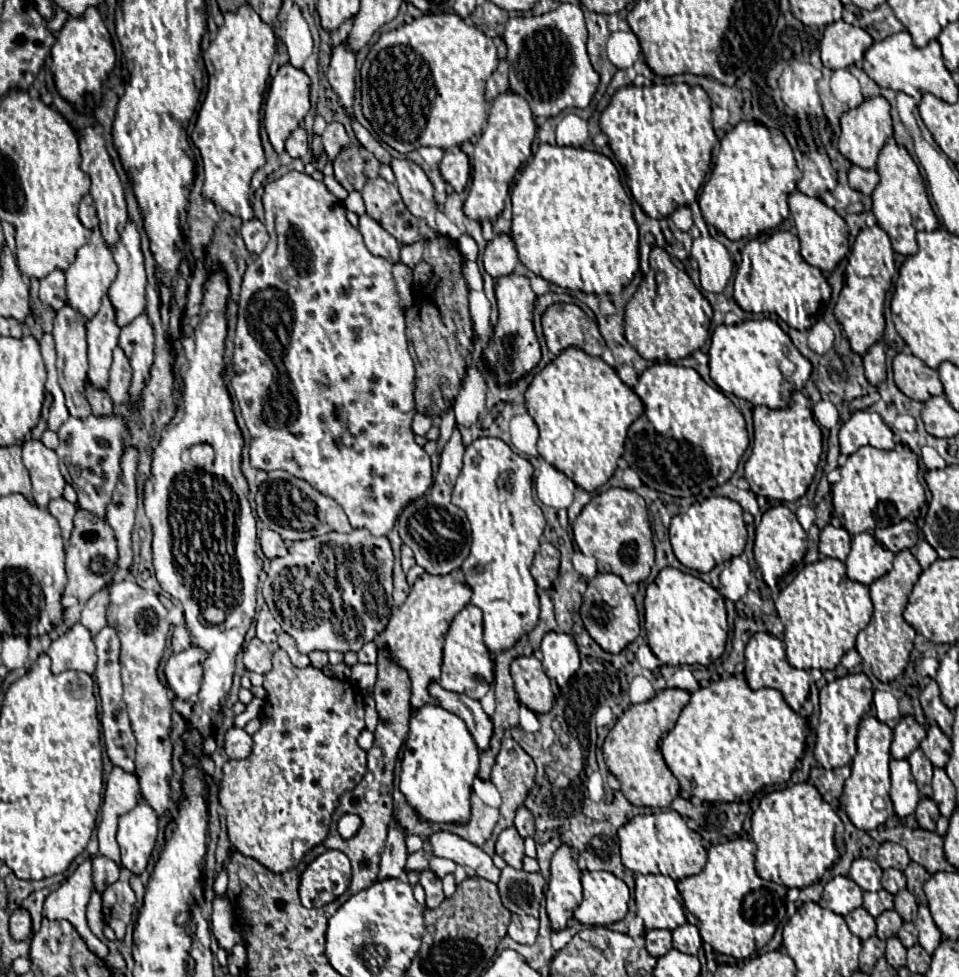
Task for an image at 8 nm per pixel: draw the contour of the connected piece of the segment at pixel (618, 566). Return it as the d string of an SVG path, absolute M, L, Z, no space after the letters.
M608 488L594 496L574 522L574 540L584 556L596 558L598 572L612 572L620 576L624 584L640 584L650 576L650 568L654 564L652 530L646 502L634 490Z

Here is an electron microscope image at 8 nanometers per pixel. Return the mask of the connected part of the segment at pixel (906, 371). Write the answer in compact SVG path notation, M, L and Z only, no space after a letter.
M902 352L894 358L892 364L896 386L912 400L926 402L932 396L942 396L942 382L938 372L928 368L922 360L912 356L910 352Z

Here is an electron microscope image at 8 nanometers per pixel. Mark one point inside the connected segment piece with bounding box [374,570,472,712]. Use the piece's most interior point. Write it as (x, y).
(414, 636)

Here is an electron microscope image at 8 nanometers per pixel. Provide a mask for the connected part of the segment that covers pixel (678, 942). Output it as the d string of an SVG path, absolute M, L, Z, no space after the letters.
M684 924L676 930L672 930L672 936L674 936L674 948L684 952L684 954L692 954L696 956L700 946L702 946L702 938L700 938L700 932L696 926L692 924Z

